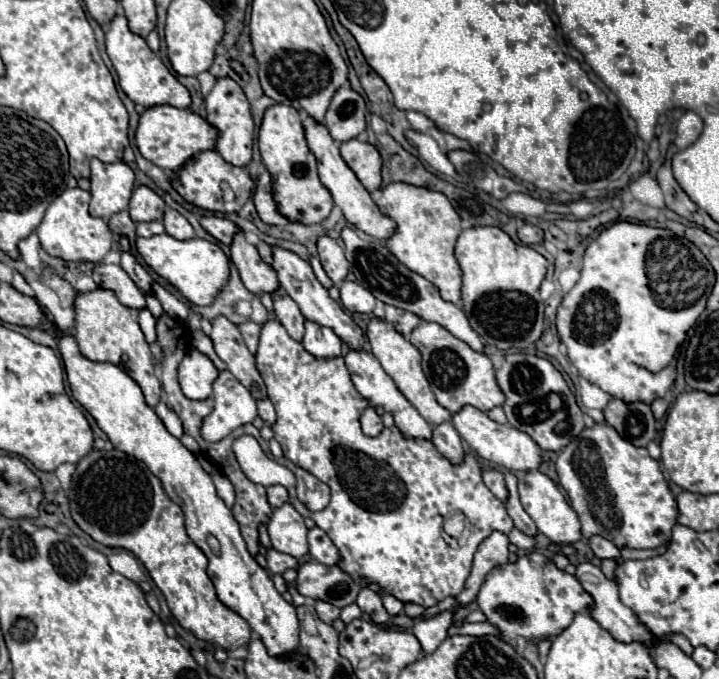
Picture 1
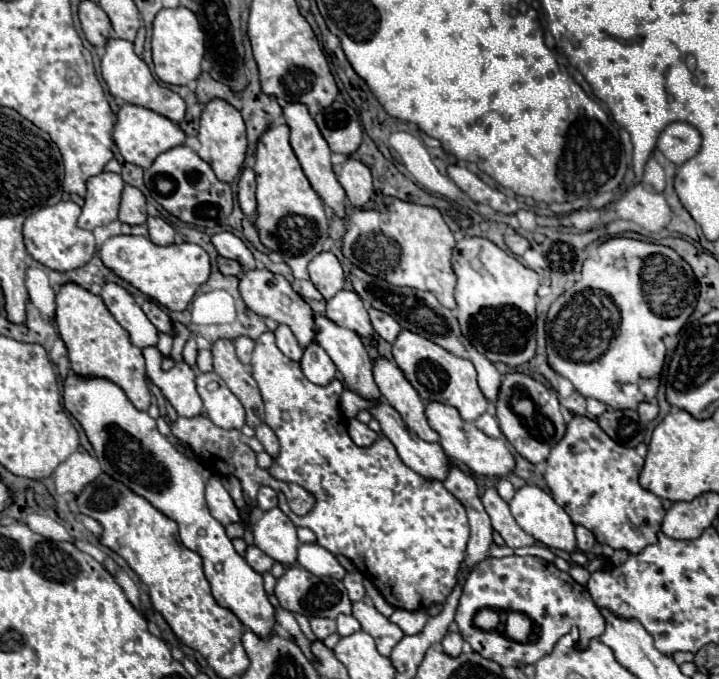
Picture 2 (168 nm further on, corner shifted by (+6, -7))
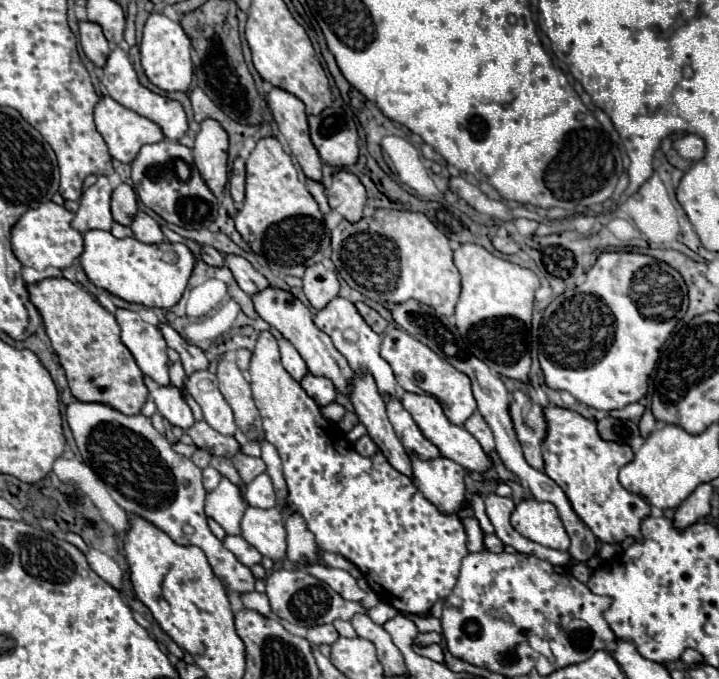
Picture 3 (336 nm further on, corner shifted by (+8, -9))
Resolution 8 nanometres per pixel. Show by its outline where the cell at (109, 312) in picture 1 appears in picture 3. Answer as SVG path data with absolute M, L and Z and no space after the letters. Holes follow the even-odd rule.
M44 278L36 284L26 284L30 302L42 316L46 334L64 368L70 392L80 402L106 404L122 414L138 414L146 402L148 388L144 374L136 366L134 356L120 340L120 326L98 300L66 278Z

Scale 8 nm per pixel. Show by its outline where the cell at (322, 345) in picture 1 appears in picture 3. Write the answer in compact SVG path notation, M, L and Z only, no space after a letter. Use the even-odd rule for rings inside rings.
M306 374L304 380L300 382L300 386L306 390L306 394L318 406L328 406L328 404L332 404L336 400L334 384L330 384L330 380L326 380L322 376L310 376L310 374Z

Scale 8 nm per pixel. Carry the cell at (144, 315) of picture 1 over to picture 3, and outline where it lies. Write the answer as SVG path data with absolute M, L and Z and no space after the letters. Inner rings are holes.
M146 378L144 380L148 390L150 390L150 396L154 398L156 402L156 408L158 412L172 424L172 426L178 426L182 430L188 430L192 424L194 424L194 416L192 416L192 410L190 406L184 402L184 398L180 396L180 390L174 388L174 386L158 386L154 384L154 380Z

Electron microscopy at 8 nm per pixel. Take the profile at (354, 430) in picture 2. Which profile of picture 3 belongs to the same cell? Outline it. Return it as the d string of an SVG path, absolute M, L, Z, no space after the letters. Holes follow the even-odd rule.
M364 434L362 438L358 438L356 444L354 444L354 450L358 454L362 454L362 456L374 456L376 454L374 448L376 448L376 444L374 444L374 440L368 434Z

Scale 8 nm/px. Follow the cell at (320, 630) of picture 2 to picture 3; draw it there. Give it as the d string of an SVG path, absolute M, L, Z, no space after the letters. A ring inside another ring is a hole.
M324 624L324 626L314 626L314 628L308 628L308 640L316 646L320 644L334 644L338 640L338 632L332 624Z

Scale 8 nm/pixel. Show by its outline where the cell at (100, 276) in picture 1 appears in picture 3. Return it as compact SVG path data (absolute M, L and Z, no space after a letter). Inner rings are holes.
M116 310L116 320L122 328L122 342L132 352L138 368L144 376L152 378L160 386L170 386L168 378L168 346L158 326L146 324L138 312Z

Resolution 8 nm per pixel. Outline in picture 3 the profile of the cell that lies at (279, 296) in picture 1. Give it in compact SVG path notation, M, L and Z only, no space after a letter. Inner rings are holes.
M280 340L280 354L282 354L282 364L286 368L286 372L296 380L300 382L306 374L308 374L308 368L306 368L306 362L302 360L302 356L298 354L298 350L288 342L288 340Z

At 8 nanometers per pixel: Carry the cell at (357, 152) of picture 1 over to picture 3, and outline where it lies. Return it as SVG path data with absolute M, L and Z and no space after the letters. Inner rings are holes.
M338 170L332 174L332 182L326 190L328 196L328 204L332 210L336 210L338 214L342 214L348 222L358 222L364 216L364 206L366 206L366 190L360 184L360 180L346 172L346 170Z

